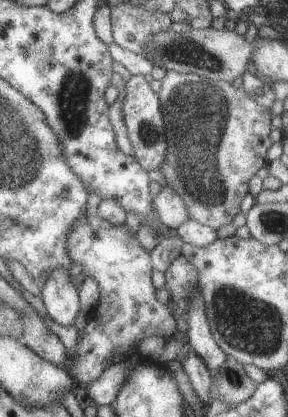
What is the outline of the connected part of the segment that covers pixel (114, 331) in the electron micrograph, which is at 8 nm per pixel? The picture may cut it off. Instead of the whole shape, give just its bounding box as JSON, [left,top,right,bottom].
[68,215,177,383]

